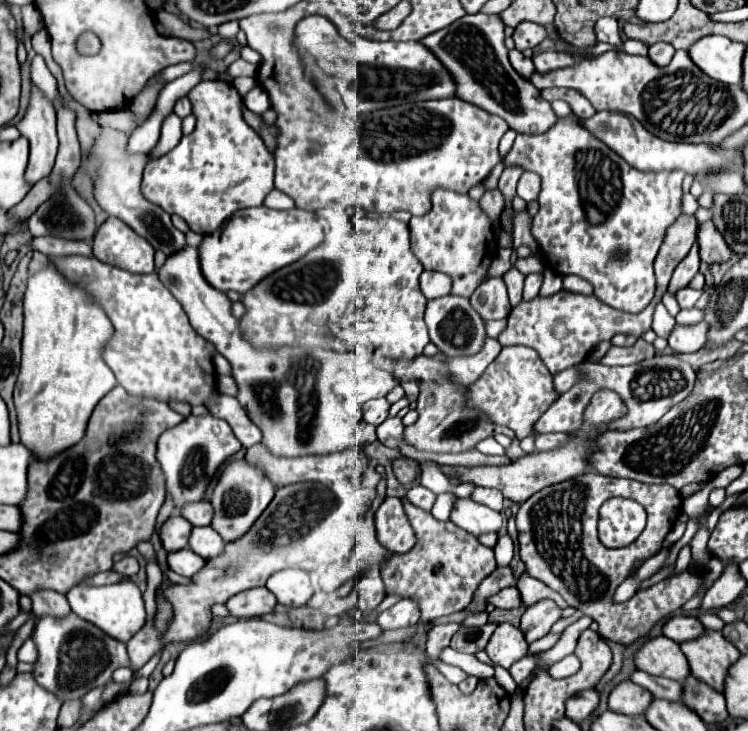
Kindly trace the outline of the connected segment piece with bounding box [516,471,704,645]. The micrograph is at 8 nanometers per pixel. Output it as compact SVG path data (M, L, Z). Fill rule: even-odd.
M586 471L578 477L540 489L534 497L520 505L516 513L520 557L532 577L538 577L548 587L558 591L568 605L588 617L594 617L600 635L608 641L630 645L636 639L646 637L660 619L672 615L688 599L698 595L698 589L704 583L700 573L684 571L666 577L648 589L640 589L624 603L614 603L614 591L628 577L634 563L646 561L662 549L666 535L672 531L674 519L680 515L680 503L680 491L668 483L650 485L634 479L606 477ZM612 497L634 499L648 513L648 523L642 535L634 543L620 549L608 549L598 539L598 511L602 503Z

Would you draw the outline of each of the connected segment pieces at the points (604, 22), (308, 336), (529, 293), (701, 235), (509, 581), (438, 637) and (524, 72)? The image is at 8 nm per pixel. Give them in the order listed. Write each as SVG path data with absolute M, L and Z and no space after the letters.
M602 17L598 23L596 23L596 37L598 41L602 43L608 43L608 45L614 45L616 49L622 47L622 31L620 31L620 25L614 17Z
M386 217L386 219L356 219L352 221L352 233L350 239L344 243L344 247L338 253L332 253L332 257L328 257L328 241L324 241L322 245L318 245L316 249L312 249L308 255L310 261L300 259L288 267L282 267L278 271L274 271L272 275L268 275L266 279L262 279L258 285L254 285L248 293L242 295L242 305L246 307L244 317L240 319L240 333L242 337L256 349L280 349L280 347L290 347L290 345L306 345L306 347L322 347L322 349L332 349L332 351L352 351L356 345L368 347L372 351L376 351L378 355L386 357L386 359L414 359L420 357L424 347L428 345L428 329L424 323L424 309L426 309L426 297L420 291L420 275L424 271L422 263L412 255L410 251L410 239L408 239L408 225L402 221L396 221L394 217Z
M532 273L526 277L526 283L524 283L524 299L530 301L538 295L538 289L542 285L542 275L540 273Z
M712 221L698 225L696 243L700 249L700 259L708 265L722 263L722 261L728 261L732 257L730 247L726 245L726 241L722 241L722 235L718 233L718 229L714 229Z
M496 567L496 569L478 585L472 603L476 603L476 605L486 605L492 595L496 595L500 589L510 587L510 585L516 585L516 579L514 579L514 575L512 575L512 569L510 569L510 567Z
M438 623L428 631L428 641L426 641L426 651L432 657L438 657L440 649L446 647L452 639L452 635L458 631L458 623Z
M512 49L510 53L510 63L512 63L512 67L522 75L522 77L530 77L530 73L534 71L534 63L532 63L532 59L526 59L518 49Z

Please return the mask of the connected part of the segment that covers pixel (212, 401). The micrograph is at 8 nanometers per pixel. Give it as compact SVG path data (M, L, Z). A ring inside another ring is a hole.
M50 257L70 281L90 291L106 309L116 333L106 345L104 361L110 365L116 381L132 395L154 397L160 401L186 401L190 405L206 405L216 417L224 419L236 439L248 449L262 439L262 431L248 419L236 397L218 393L216 371L212 363L214 345L206 343L190 325L178 299L166 289L158 273L134 275L120 267L98 261L96 257Z

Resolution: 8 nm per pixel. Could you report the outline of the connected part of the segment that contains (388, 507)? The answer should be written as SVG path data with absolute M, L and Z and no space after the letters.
M386 497L376 511L376 535L378 541L390 553L406 553L416 543L414 531L404 513L398 497Z

